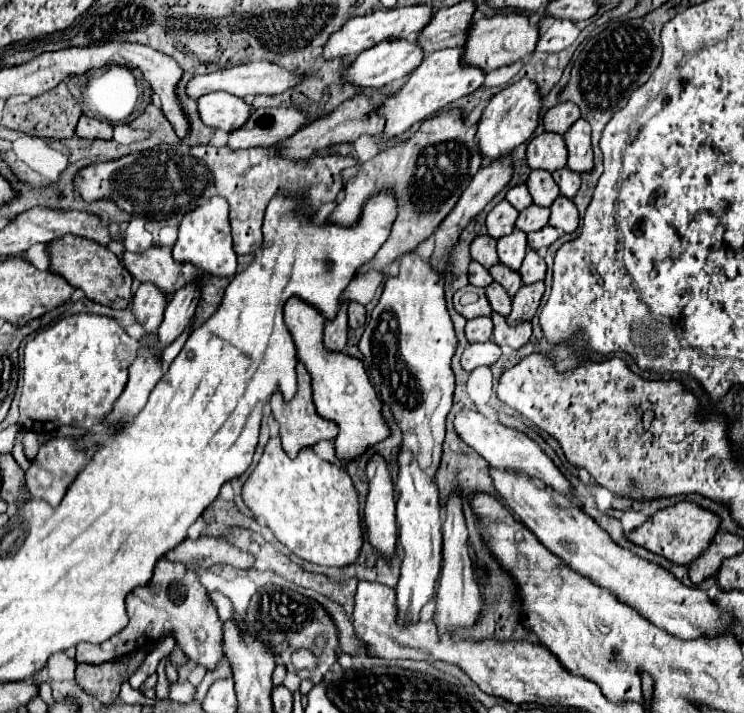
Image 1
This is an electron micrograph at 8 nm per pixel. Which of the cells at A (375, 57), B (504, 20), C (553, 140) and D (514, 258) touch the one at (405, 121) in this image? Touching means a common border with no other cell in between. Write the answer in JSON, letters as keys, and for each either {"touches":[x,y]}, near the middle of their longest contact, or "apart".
{"A":{"touches":[417,65]},"B":{"touches":[471,64]},"C":"apart","D":"apart"}

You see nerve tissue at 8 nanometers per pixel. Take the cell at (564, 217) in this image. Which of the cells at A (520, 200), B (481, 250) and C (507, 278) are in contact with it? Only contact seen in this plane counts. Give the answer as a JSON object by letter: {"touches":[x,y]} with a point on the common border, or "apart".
{"A":"apart","B":"apart","C":"apart"}

